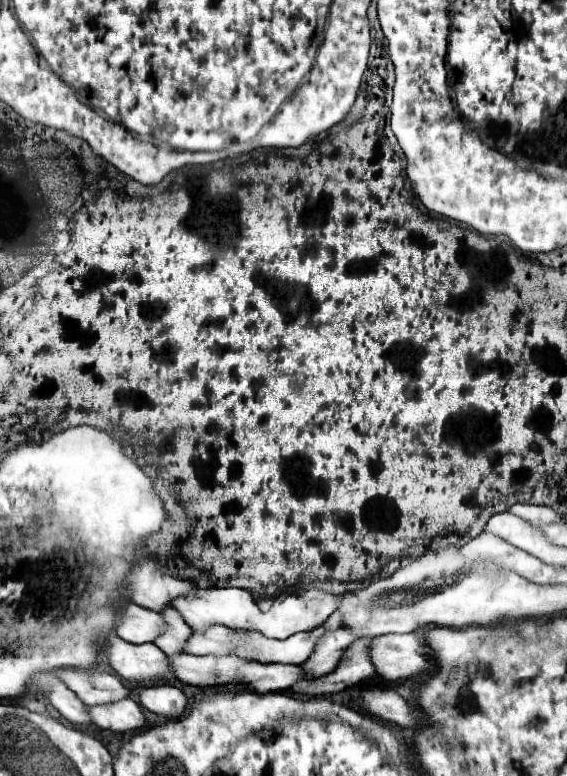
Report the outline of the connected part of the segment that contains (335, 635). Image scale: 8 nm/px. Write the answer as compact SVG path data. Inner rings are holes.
M346 629L326 631L322 637L318 637L316 647L306 663L300 663L302 673L306 677L322 677L338 665L338 659L348 649L348 645L354 641L354 637Z

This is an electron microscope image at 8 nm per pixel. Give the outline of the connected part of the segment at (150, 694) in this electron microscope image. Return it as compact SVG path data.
M162 681L144 685L138 699L140 699L142 707L146 707L148 711L152 711L160 717L166 717L166 719L180 717L188 703L186 695L178 687L174 687L170 683L162 683Z

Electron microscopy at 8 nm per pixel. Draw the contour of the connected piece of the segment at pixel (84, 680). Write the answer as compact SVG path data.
M58 669L54 671L86 705L108 705L130 697L130 689L116 675L88 669Z

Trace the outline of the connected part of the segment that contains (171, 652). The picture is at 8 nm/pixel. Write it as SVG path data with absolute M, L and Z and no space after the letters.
M168 609L164 613L166 621L166 631L154 641L168 657L176 657L180 653L186 653L186 643L192 635L192 629L186 625L182 615L176 609Z

